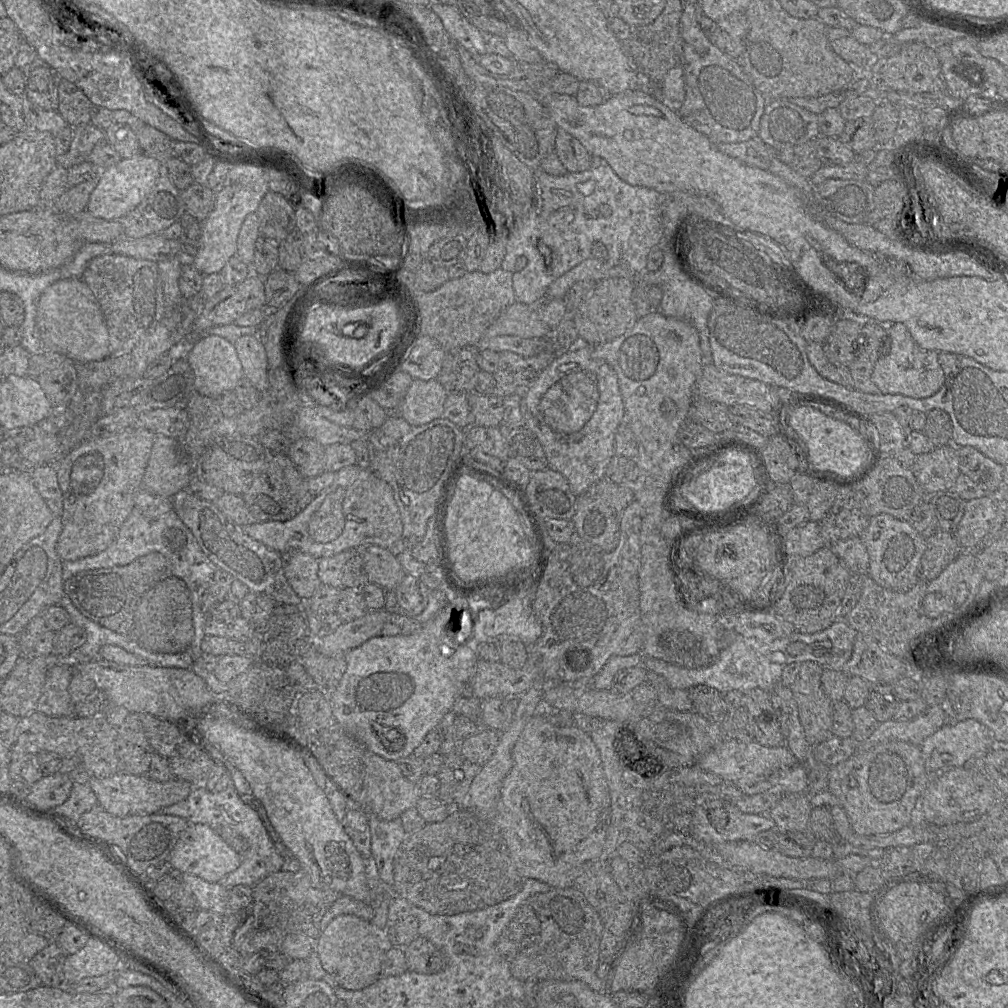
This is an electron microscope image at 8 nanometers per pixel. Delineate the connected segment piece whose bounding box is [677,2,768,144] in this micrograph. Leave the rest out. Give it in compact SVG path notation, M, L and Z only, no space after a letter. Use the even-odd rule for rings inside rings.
M685 4L680 19L683 39L685 99L678 109L682 120L714 144L738 143L758 136L768 100L754 86L739 62L714 45L699 24L699 4Z

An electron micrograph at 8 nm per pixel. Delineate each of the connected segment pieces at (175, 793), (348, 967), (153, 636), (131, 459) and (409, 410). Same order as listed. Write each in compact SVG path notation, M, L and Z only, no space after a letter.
M118 772L106 778L91 777L88 784L96 795L99 806L116 817L157 813L164 807L186 799L194 786L189 781L176 777L166 782L158 782L147 775L125 772Z
M351 914L333 918L315 941L315 951L324 970L348 990L363 989L382 977L382 962L387 948L385 930Z
M169 576L141 597L134 612L131 637L150 652L177 653L188 649L193 626L189 592L181 579Z
M132 426L106 437L85 439L65 453L58 462L56 474L63 507L60 516L62 530L56 544L56 552L62 561L75 561L96 555L113 542L130 509L134 507L134 497L141 486L153 438L154 433L149 430Z
M413 379L398 407L398 415L413 426L441 418L447 391L437 379Z

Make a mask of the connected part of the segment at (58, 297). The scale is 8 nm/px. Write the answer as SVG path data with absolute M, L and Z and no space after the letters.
M81 278L61 279L48 286L38 301L36 323L45 350L61 353L78 364L110 357L104 315Z

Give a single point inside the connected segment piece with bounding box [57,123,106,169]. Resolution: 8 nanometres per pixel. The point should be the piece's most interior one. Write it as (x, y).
(87, 136)

